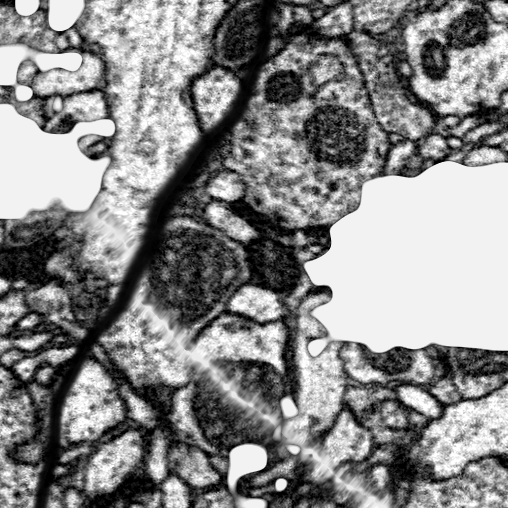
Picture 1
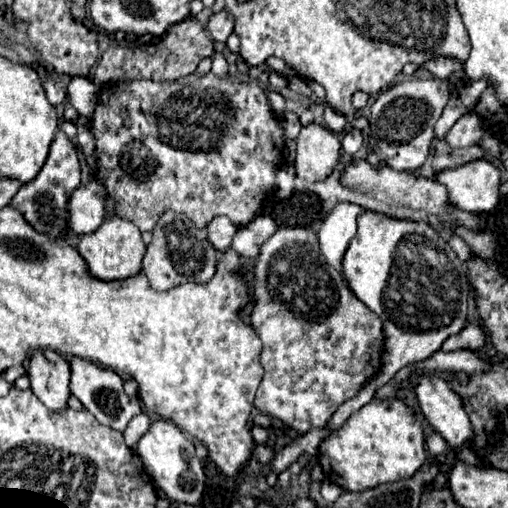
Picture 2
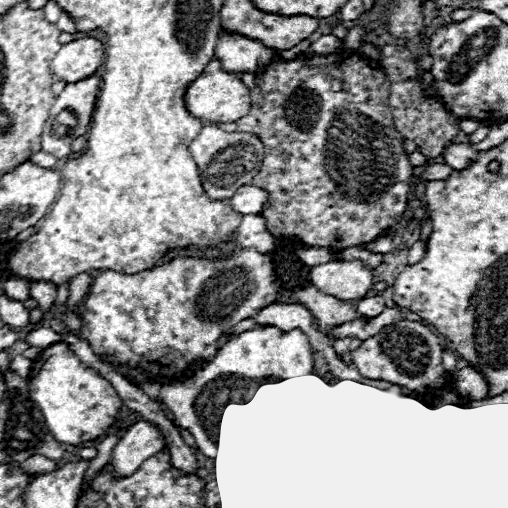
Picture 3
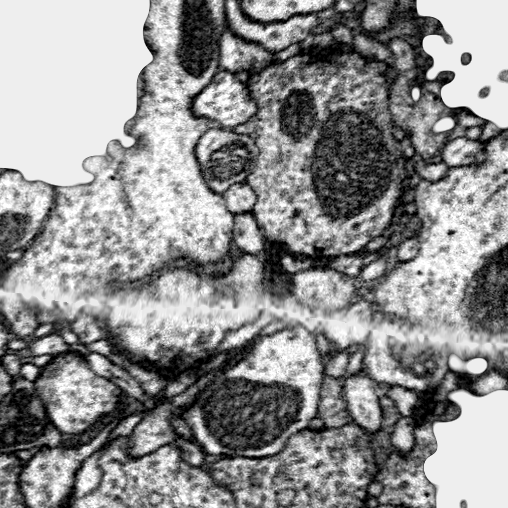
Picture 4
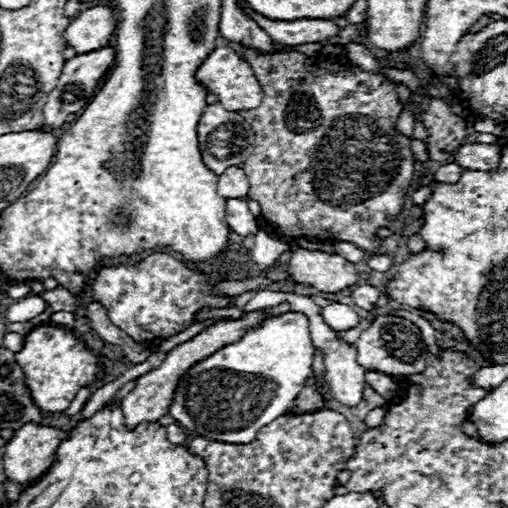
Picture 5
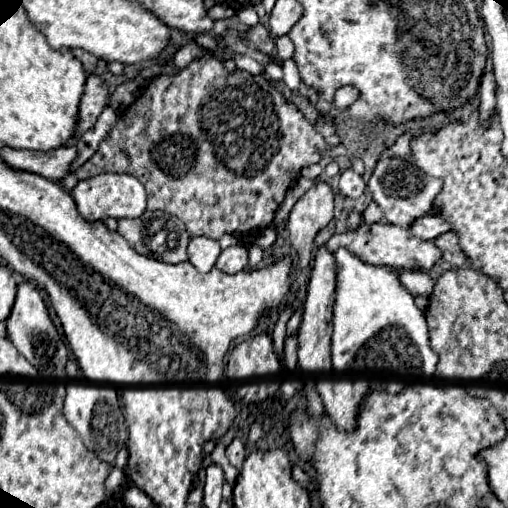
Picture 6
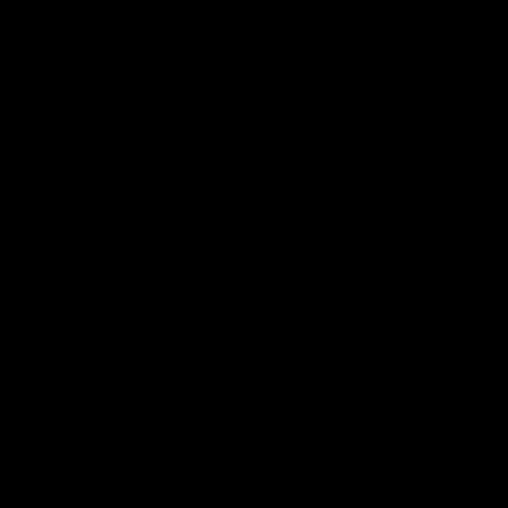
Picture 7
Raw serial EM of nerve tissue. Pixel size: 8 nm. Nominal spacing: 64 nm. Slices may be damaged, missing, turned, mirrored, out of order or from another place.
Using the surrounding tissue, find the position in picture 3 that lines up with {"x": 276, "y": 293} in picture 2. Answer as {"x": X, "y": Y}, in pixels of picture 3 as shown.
{"x": 205, "y": 268}

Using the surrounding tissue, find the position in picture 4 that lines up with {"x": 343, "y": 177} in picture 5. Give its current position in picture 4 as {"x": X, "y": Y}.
{"x": 344, "y": 191}

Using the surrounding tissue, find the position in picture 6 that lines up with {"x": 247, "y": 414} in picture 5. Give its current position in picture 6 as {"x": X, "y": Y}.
{"x": 407, "y": 354}

